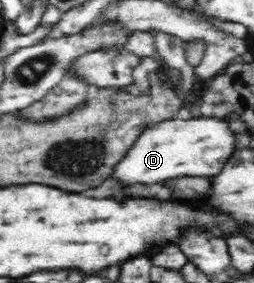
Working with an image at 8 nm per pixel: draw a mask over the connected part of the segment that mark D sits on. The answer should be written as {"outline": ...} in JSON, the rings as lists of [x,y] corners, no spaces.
{"outline":[[[177,118],[154,124],[152,129],[138,136],[138,141],[114,163],[106,179],[118,183],[118,187],[128,189],[133,185],[162,184],[166,180],[183,177],[214,177],[222,171],[226,159],[232,153],[234,137],[224,121],[216,119],[190,119],[176,121]]]}

